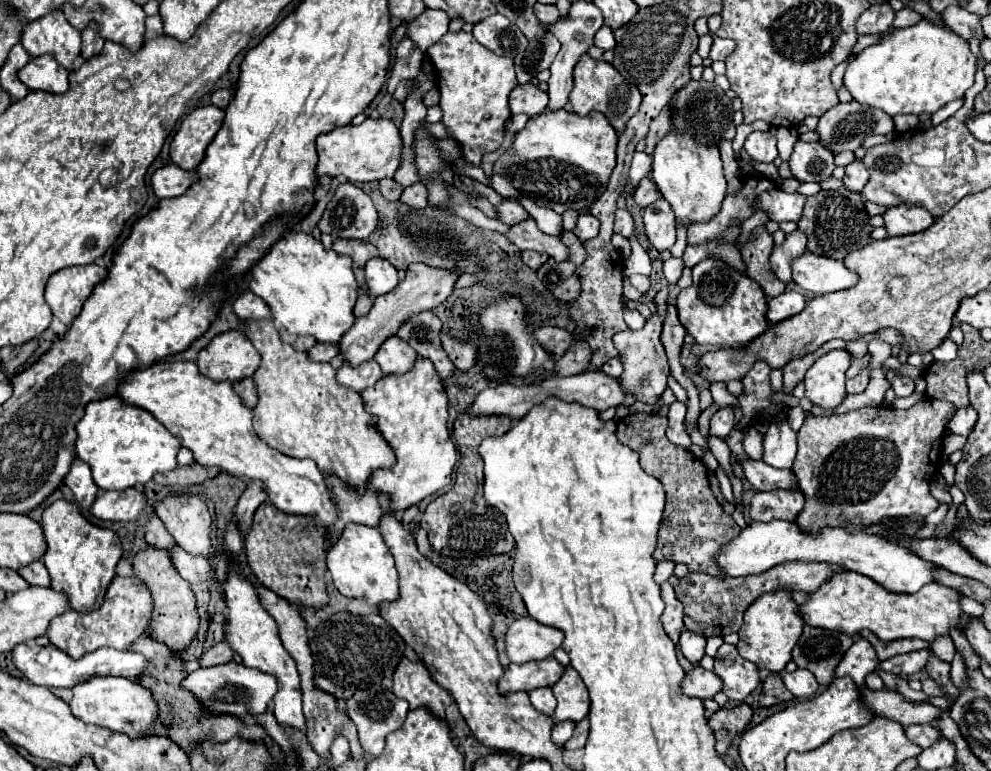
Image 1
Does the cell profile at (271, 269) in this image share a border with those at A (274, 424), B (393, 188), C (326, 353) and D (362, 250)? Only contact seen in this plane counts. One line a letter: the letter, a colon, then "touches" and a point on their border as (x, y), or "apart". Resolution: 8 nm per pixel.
A: touches (264, 319)
B: apart
C: touches (327, 343)
D: touches (351, 265)

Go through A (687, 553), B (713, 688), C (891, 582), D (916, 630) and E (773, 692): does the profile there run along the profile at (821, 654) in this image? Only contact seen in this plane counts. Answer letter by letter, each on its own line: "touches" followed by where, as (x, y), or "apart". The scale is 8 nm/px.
A: apart
B: apart
C: apart
D: touches (831, 629)
E: apart

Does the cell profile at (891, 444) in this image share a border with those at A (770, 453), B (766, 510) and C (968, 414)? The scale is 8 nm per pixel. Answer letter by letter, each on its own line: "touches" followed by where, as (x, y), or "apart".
A: touches (796, 450)
B: touches (803, 504)
C: touches (950, 418)

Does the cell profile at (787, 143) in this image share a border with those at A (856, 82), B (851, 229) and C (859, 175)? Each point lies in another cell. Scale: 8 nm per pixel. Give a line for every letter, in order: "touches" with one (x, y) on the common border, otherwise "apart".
A: apart
B: apart
C: apart

